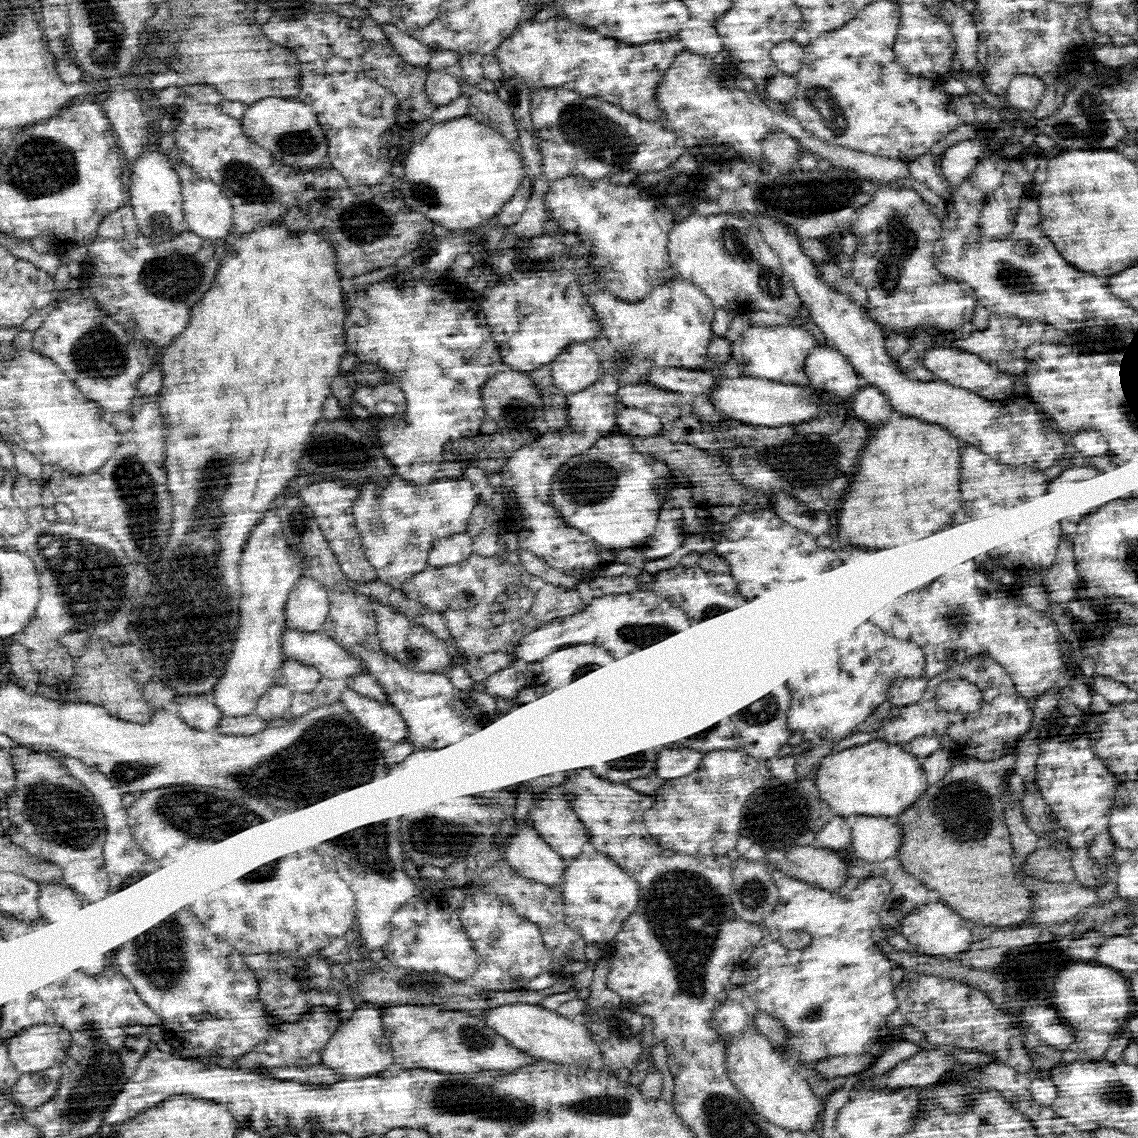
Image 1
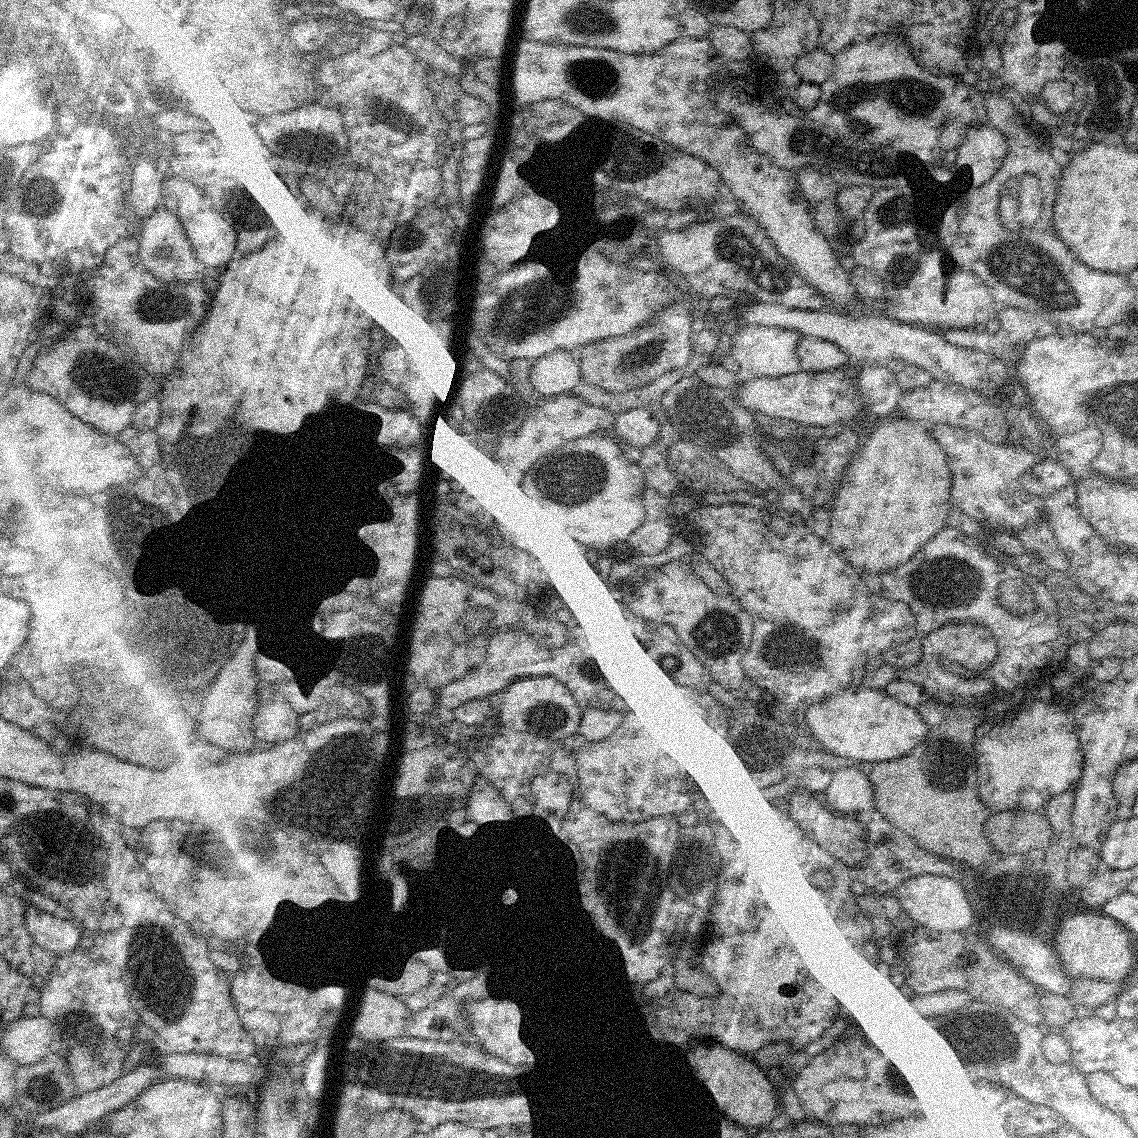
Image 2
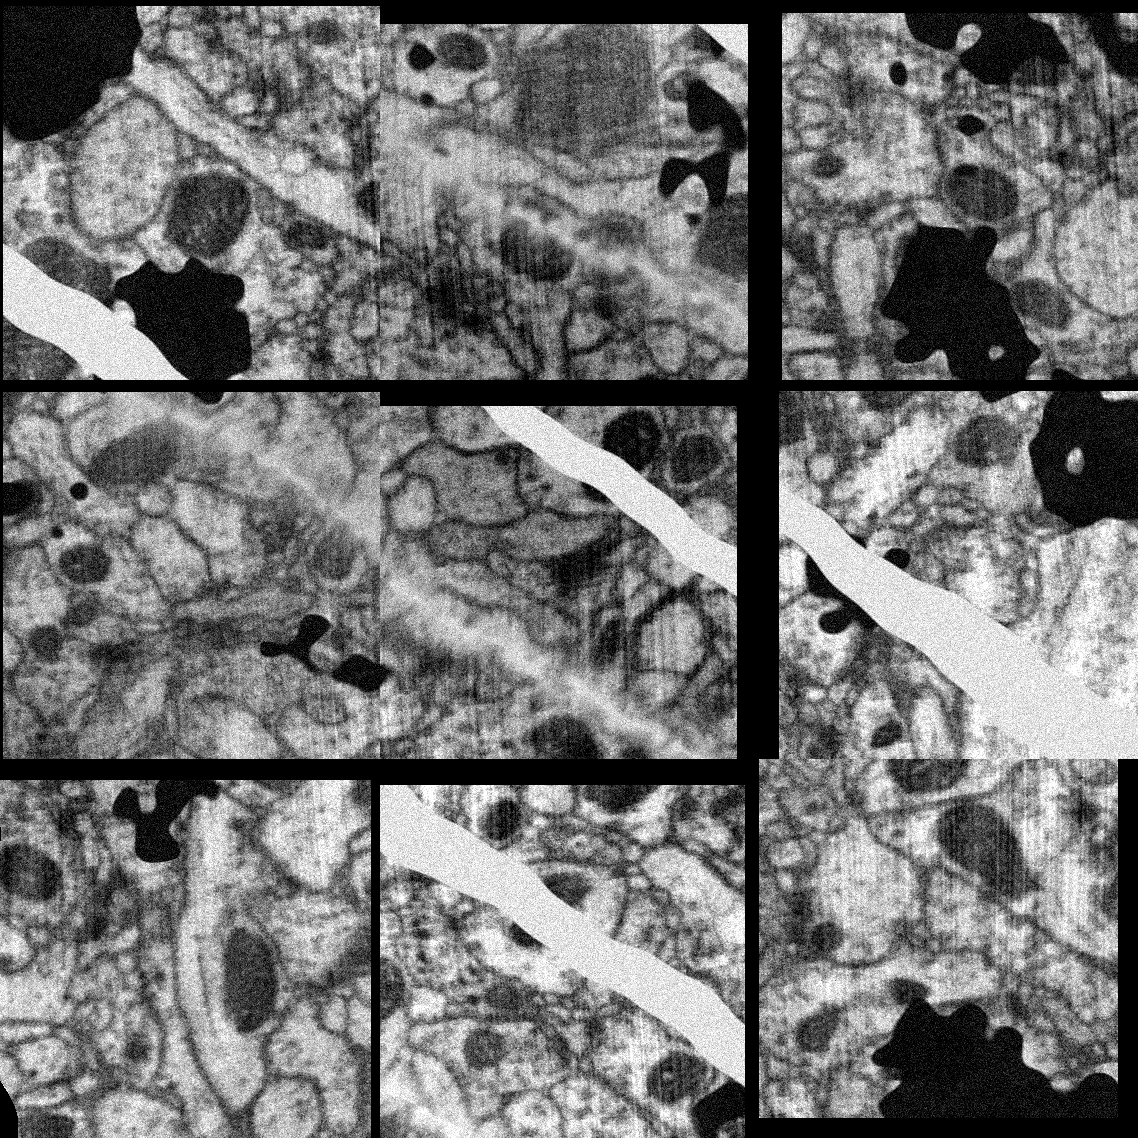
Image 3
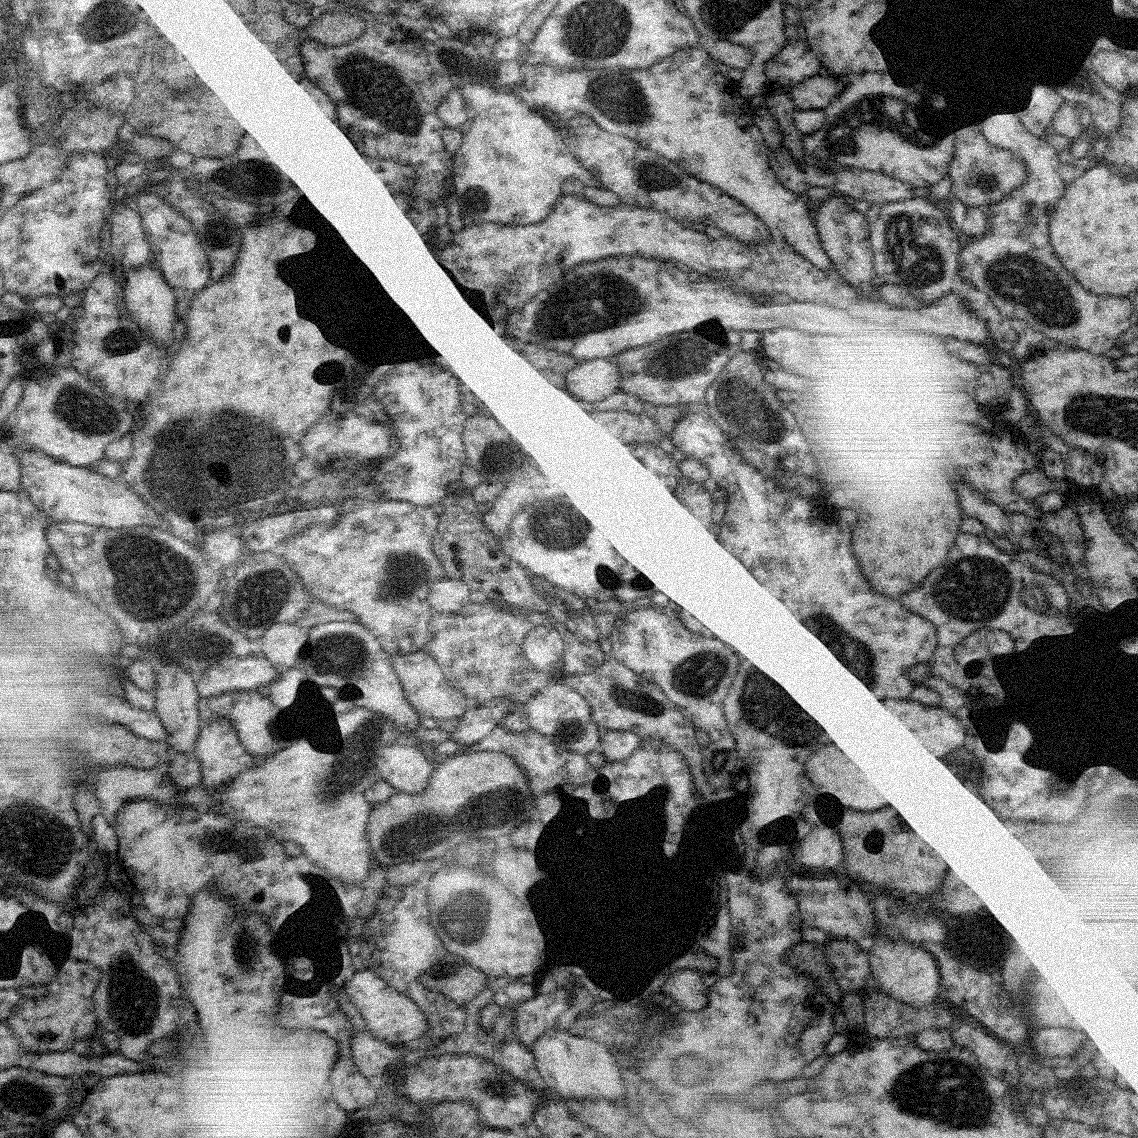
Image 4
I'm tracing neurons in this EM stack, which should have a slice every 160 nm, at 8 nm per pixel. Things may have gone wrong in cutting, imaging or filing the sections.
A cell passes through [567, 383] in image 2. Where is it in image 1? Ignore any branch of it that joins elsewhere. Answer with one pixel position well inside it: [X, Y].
[580, 366]

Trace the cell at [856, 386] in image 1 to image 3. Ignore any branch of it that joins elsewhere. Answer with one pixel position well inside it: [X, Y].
[821, 369]

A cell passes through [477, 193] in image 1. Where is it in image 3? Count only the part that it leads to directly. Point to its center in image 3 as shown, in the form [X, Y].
[859, 896]

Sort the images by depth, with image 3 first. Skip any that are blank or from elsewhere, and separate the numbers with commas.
3, 4, 2, 1

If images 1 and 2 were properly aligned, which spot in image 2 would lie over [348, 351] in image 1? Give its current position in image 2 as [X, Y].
[364, 377]

